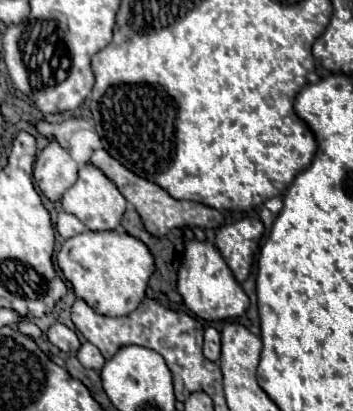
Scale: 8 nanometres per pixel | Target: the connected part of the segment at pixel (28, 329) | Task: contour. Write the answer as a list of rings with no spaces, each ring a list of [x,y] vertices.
[[[23,319],[21,322],[19,322],[17,327],[21,333],[31,337],[32,339],[42,336],[42,331],[39,329],[39,327],[27,319]]]

